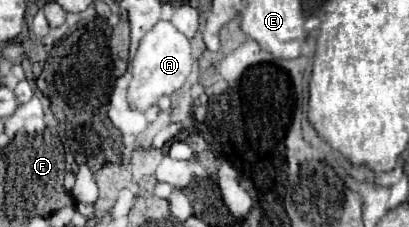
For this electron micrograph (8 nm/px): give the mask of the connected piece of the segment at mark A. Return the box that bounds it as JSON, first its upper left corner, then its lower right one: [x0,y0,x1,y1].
[127,22,193,112]

